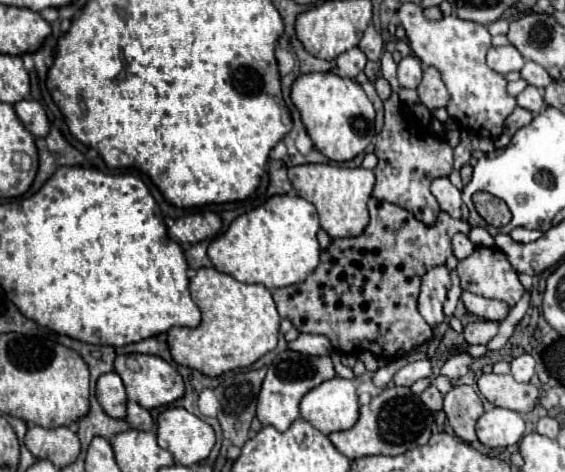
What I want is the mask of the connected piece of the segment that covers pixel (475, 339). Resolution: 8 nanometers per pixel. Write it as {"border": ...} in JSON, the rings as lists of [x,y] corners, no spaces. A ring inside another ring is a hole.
{"border":[[[477,321],[477,323],[469,323],[463,329],[465,341],[467,343],[489,343],[495,335],[497,335],[497,325],[493,321]]]}

